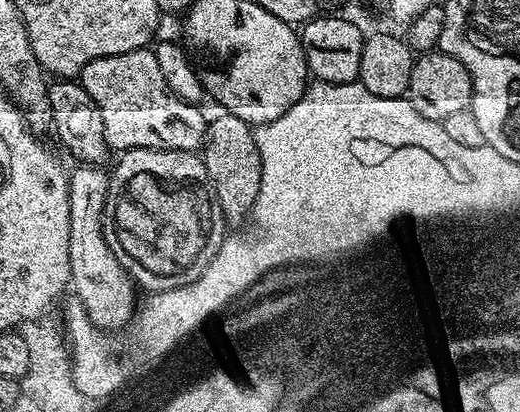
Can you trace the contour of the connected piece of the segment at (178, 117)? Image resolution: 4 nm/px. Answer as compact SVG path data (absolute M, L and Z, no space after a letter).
M142 49L131 53L119 53L115 57L99 57L82 69L79 82L83 89L87 89L87 93L91 93L91 101L99 105L105 140L114 152L155 146L167 151L197 151L205 142L207 118L205 119L204 113L200 111L202 108L196 103L181 100L169 91L152 50Z

